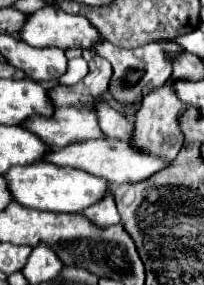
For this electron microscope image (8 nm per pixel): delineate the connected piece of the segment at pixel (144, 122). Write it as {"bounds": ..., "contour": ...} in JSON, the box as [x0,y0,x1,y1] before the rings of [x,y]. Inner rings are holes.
{"bounds":[132,79,188,159],"contour":[[[168,79],[160,87],[152,89],[148,95],[144,95],[142,107],[136,113],[136,119],[134,119],[136,131],[134,131],[132,145],[144,147],[144,151],[160,151],[160,155],[164,155],[164,159],[174,159],[180,153],[180,149],[184,147],[184,133],[180,131],[178,119],[186,109],[188,109],[188,105],[176,97],[172,79]]]}

